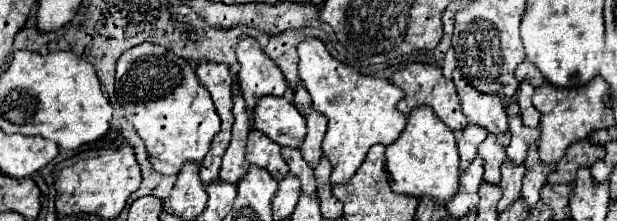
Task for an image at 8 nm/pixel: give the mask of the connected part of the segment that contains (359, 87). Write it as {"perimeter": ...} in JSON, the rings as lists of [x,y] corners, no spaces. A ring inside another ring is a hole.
{"perimeter":[[[305,39],[297,45],[299,51],[299,75],[305,89],[311,93],[313,109],[323,113],[329,121],[327,135],[323,139],[323,155],[335,163],[331,173],[331,185],[347,183],[355,171],[361,167],[367,151],[381,143],[391,145],[399,139],[407,125],[407,117],[397,111],[397,103],[403,91],[389,83],[387,79],[365,77],[355,69],[335,61],[319,39]]]}

